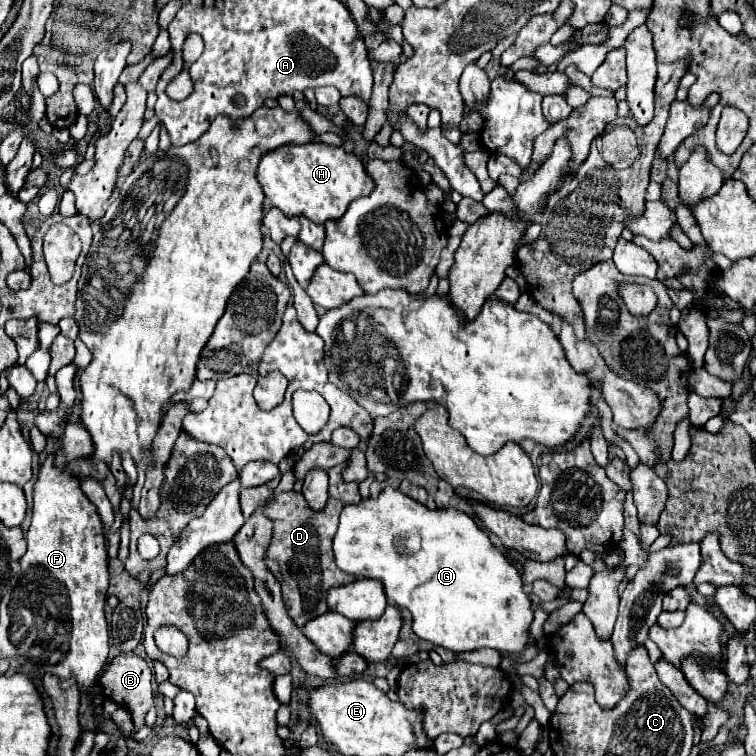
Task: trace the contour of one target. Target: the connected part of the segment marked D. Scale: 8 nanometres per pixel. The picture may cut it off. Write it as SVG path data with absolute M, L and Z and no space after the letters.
M348 463L344 465L338 465L330 471L330 491L328 491L328 503L324 509L320 511L314 511L308 507L306 499L302 493L296 493L296 491L286 491L286 493L280 493L276 495L264 509L264 515L274 523L274 529L272 529L272 539L270 539L270 545L266 549L266 555L264 555L264 563L266 567L272 571L272 575L276 575L276 579L280 581L280 587L282 587L282 599L284 599L284 605L288 609L288 615L290 619L296 623L298 629L304 627L304 623L312 621L314 617L320 617L324 613L330 611L330 607L326 605L326 591L332 589L332 587L340 587L340 585L346 585L350 583L354 577L340 571L338 565L334 563L334 553L332 553L332 537L336 533L336 525L338 525L338 515L340 515L340 509L344 505L354 505L354 503L360 503L360 493L358 493L358 483L346 483L342 477L340 477L340 471L346 467Z

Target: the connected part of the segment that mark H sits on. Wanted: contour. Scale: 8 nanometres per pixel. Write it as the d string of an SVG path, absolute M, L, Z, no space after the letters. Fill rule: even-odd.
M320 141L284 145L278 151L274 149L266 153L258 165L258 183L266 199L286 217L304 215L314 223L340 219L354 199L374 191L372 177L364 171L362 161L354 153L346 153L342 147L332 147Z

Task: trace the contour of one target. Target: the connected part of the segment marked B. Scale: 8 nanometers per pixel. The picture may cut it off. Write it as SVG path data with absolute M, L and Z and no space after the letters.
M120 653L110 659L98 677L102 693L132 713L134 725L144 725L144 715L154 707L153 672L144 659L132 653Z

